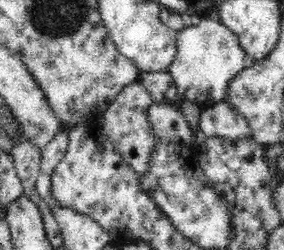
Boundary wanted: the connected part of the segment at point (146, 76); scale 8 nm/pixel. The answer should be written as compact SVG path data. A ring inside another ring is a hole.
M138 69L136 82L147 89L153 103L181 104L178 100L179 89L173 81L170 69L156 71Z

